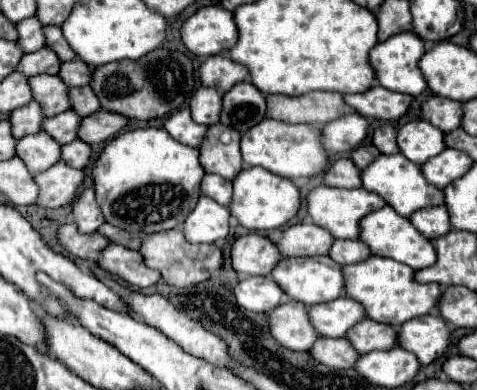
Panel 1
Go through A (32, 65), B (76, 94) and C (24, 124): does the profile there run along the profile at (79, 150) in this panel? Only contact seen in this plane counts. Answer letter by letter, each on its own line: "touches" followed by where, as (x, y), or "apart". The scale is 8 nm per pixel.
A: apart
B: apart
C: apart

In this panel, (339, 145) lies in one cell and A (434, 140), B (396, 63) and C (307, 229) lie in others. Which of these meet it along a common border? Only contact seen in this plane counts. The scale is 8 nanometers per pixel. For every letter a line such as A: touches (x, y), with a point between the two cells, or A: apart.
A: apart
B: apart
C: apart

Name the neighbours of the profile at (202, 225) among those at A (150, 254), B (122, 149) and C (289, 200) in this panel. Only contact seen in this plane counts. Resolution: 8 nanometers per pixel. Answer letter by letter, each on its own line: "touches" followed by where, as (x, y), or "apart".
A: touches (195, 243)
B: touches (191, 211)
C: touches (230, 213)

